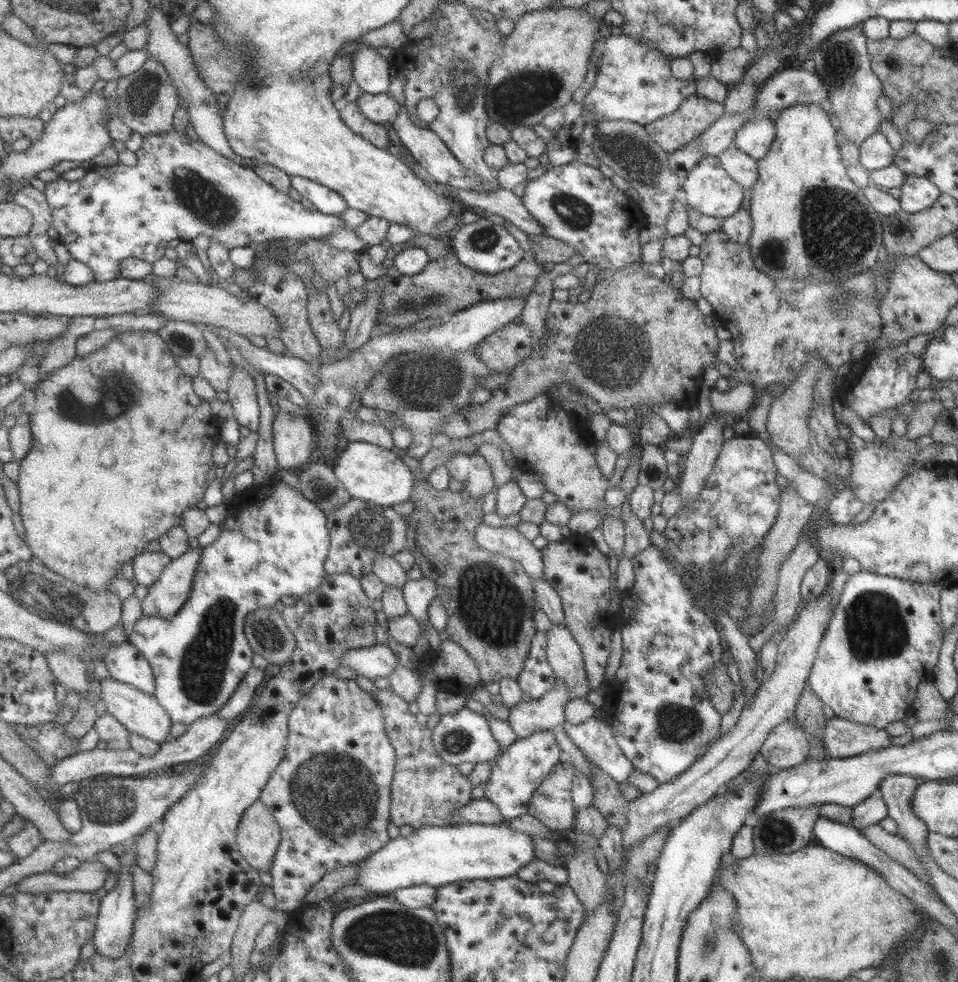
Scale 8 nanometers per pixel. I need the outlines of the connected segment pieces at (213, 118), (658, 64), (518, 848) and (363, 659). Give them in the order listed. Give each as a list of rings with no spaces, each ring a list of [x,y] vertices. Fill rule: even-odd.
[[[152,4],[152,5],[154,6],[154,9],[152,10],[152,13],[150,14],[150,16],[148,16],[148,20],[146,20],[146,22],[145,22],[145,24],[147,25],[147,28],[149,28],[149,32],[151,32],[151,39],[149,39],[150,40],[150,48],[148,50],[152,54],[153,58],[160,60],[163,64],[165,64],[165,66],[167,67],[167,70],[169,70],[169,72],[170,72],[170,75],[174,78],[175,84],[179,87],[179,90],[180,90],[180,97],[182,98],[182,105],[185,108],[187,108],[187,110],[189,111],[190,119],[192,122],[191,126],[193,126],[193,128],[195,128],[195,130],[199,136],[199,139],[201,141],[203,141],[204,143],[207,143],[209,146],[212,146],[216,151],[219,151],[219,154],[222,154],[224,157],[231,159],[233,162],[239,163],[240,165],[243,165],[246,167],[253,168],[253,166],[245,165],[246,160],[249,158],[243,158],[242,156],[235,154],[231,150],[231,147],[226,139],[225,130],[222,125],[222,116],[219,116],[219,105],[218,105],[217,97],[212,93],[212,90],[205,84],[205,81],[202,79],[201,73],[198,71],[196,62],[194,61],[194,56],[192,55],[192,50],[188,46],[181,44],[181,42],[179,42],[179,40],[177,40],[177,35],[175,36],[175,34],[173,34],[173,30],[171,30],[171,20],[168,17],[168,15],[166,14],[166,12],[162,9],[162,4]]]
[[[610,34],[604,42],[601,58],[599,58],[599,70],[594,82],[582,99],[580,115],[584,122],[592,114],[596,114],[598,120],[627,120],[644,126],[659,117],[675,112],[685,97],[695,95],[695,81],[695,78],[676,79],[671,74],[668,58],[655,49],[649,49],[641,43],[633,42],[633,38],[625,34],[620,36]]]
[[[505,821],[501,824],[467,824],[429,826],[414,829],[407,837],[397,835],[369,858],[356,864],[356,877],[354,884],[361,886],[370,896],[385,897],[398,888],[419,886],[425,884],[431,887],[443,886],[457,881],[475,879],[503,878],[515,874],[527,862],[535,859],[535,849],[529,838],[529,834],[511,830]]]
[[[376,643],[367,648],[352,648],[341,659],[340,666],[347,666],[357,675],[373,681],[387,677],[397,668],[399,660],[387,644]]]

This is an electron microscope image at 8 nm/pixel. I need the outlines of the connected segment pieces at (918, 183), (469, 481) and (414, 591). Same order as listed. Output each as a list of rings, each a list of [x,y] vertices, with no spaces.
[[[907,174],[904,177],[898,201],[901,210],[913,214],[931,206],[940,195],[939,189],[927,178]]]
[[[455,453],[444,462],[451,478],[461,482],[473,496],[481,497],[495,490],[491,471],[481,455],[466,455]]]
[[[420,577],[407,580],[402,586],[402,597],[406,604],[406,614],[419,622],[428,622],[428,608],[431,599],[436,595],[435,581]]]

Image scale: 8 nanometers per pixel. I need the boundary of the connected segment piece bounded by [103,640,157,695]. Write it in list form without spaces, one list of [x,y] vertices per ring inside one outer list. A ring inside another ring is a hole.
[[[129,640],[111,645],[103,661],[111,677],[136,686],[147,694],[155,694],[157,685],[153,667],[139,647]]]

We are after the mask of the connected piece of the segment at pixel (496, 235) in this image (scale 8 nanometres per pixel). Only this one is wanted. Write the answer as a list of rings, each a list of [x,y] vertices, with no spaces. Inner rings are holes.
[[[478,217],[475,222],[469,224],[458,224],[452,236],[450,251],[456,256],[457,262],[481,274],[498,274],[503,270],[513,268],[517,262],[524,259],[523,250],[519,248],[519,244],[509,231],[485,217]]]

